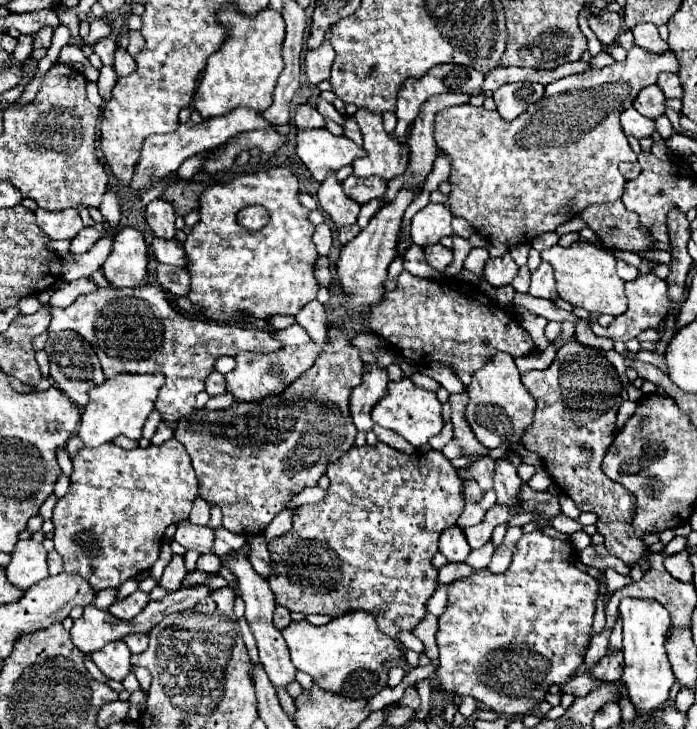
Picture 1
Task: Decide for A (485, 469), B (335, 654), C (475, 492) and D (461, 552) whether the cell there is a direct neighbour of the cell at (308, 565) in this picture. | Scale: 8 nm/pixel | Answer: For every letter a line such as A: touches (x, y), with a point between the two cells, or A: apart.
A: touches (459, 475)
B: touches (380, 631)
C: touches (462, 491)
D: touches (442, 532)

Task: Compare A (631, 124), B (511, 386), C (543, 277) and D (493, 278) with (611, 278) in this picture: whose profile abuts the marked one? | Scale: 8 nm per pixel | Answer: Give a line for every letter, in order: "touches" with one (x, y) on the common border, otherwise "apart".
A: apart
B: apart
C: touches (553, 276)
D: apart

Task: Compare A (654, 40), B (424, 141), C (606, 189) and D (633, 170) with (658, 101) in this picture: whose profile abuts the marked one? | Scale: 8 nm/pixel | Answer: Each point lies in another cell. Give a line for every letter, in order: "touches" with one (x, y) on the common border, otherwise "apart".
A: apart
B: apart
C: touches (641, 90)
D: apart

